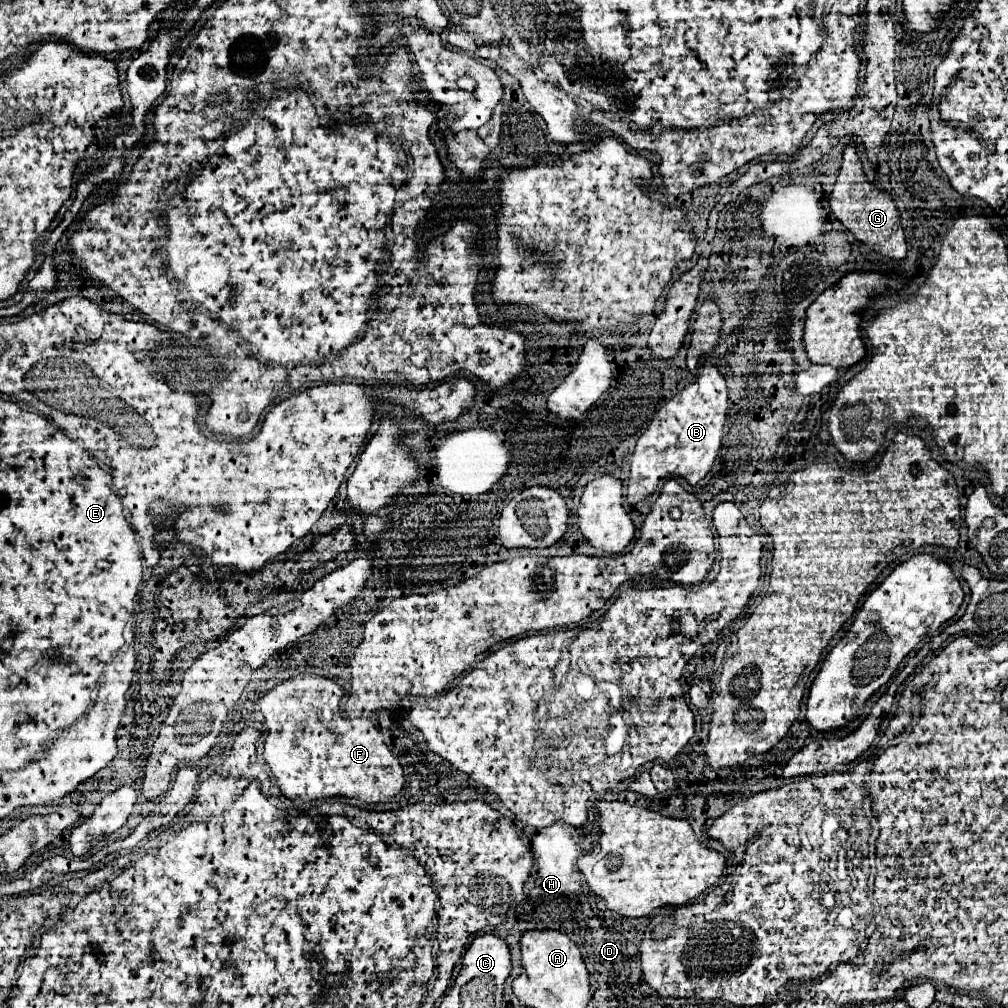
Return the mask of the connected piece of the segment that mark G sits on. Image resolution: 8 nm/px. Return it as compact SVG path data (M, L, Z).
M848 143L844 147L842 155L842 169L838 173L838 179L834 183L834 191L830 195L830 207L836 219L854 233L854 237L878 253L892 257L896 261L906 257L906 239L900 225L900 213L896 207L894 197L888 191L878 189L874 183L868 183L868 177L864 175L862 161L858 157L858 149L854 143Z

